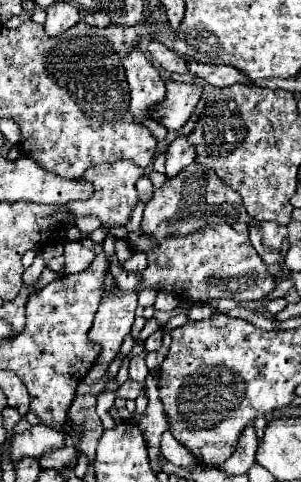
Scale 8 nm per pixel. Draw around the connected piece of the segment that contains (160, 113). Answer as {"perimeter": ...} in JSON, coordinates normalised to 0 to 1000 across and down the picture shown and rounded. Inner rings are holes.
{"perimeter":[[[565,166],[551,170],[545,212],[525,216],[498,241],[558,270],[598,270],[631,249],[664,199],[671,199],[671,178]]]}

